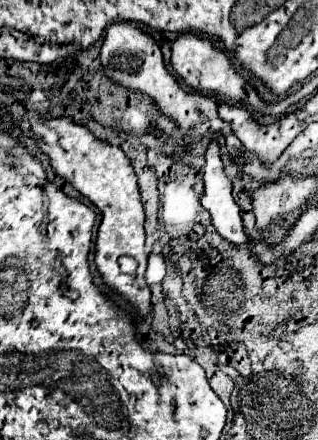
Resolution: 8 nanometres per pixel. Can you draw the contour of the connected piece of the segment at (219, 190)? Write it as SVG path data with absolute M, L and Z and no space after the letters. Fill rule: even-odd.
M211 141L205 151L205 191L201 205L211 213L213 225L219 235L231 243L249 243L247 233L243 231L241 209L231 195L231 181L223 169L219 143Z

